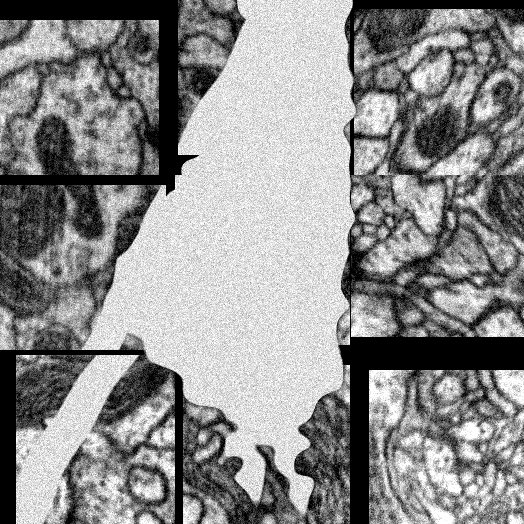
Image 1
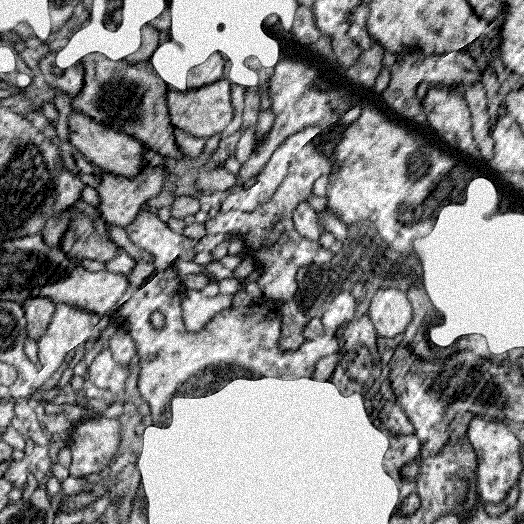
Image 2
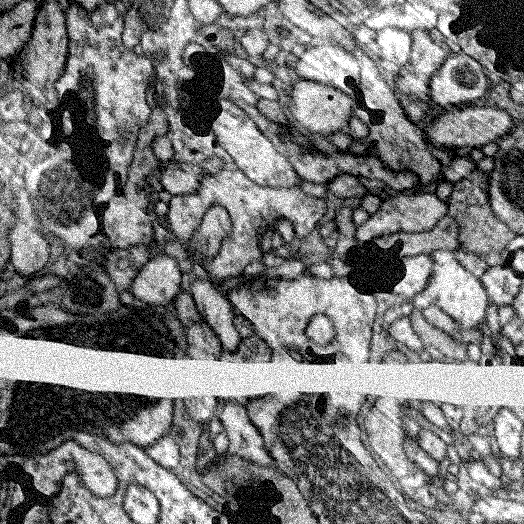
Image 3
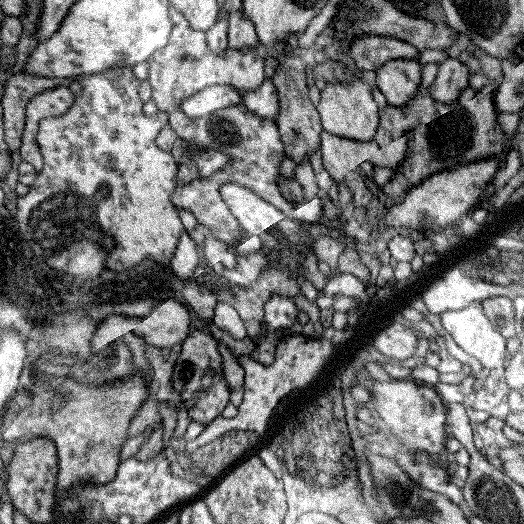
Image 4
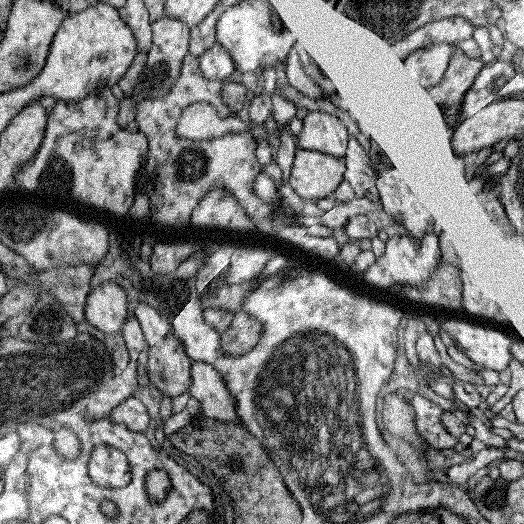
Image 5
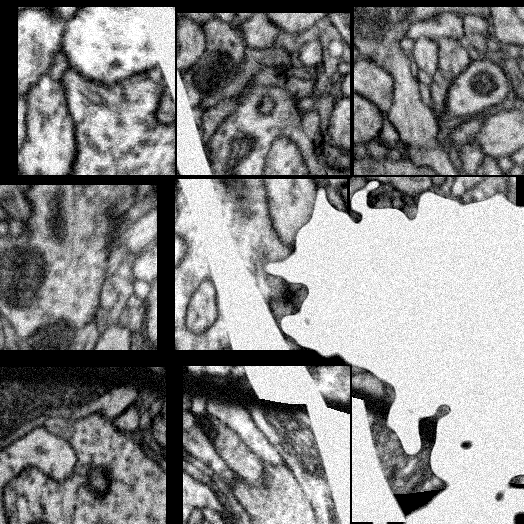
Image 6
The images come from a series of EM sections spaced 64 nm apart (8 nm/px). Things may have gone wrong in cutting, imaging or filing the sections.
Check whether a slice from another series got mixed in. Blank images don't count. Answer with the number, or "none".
none

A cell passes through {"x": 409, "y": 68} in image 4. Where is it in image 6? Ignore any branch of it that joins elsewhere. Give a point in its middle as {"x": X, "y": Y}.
{"x": 426, "y": 53}

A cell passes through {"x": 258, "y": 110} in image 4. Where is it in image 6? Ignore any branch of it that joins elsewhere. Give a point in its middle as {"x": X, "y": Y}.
{"x": 311, "y": 53}

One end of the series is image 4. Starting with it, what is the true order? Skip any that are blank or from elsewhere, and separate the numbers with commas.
4, 2, 1, 5, 3, 6

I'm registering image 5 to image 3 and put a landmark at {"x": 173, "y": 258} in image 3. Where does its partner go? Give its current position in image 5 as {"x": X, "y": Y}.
{"x": 125, "y": 277}

